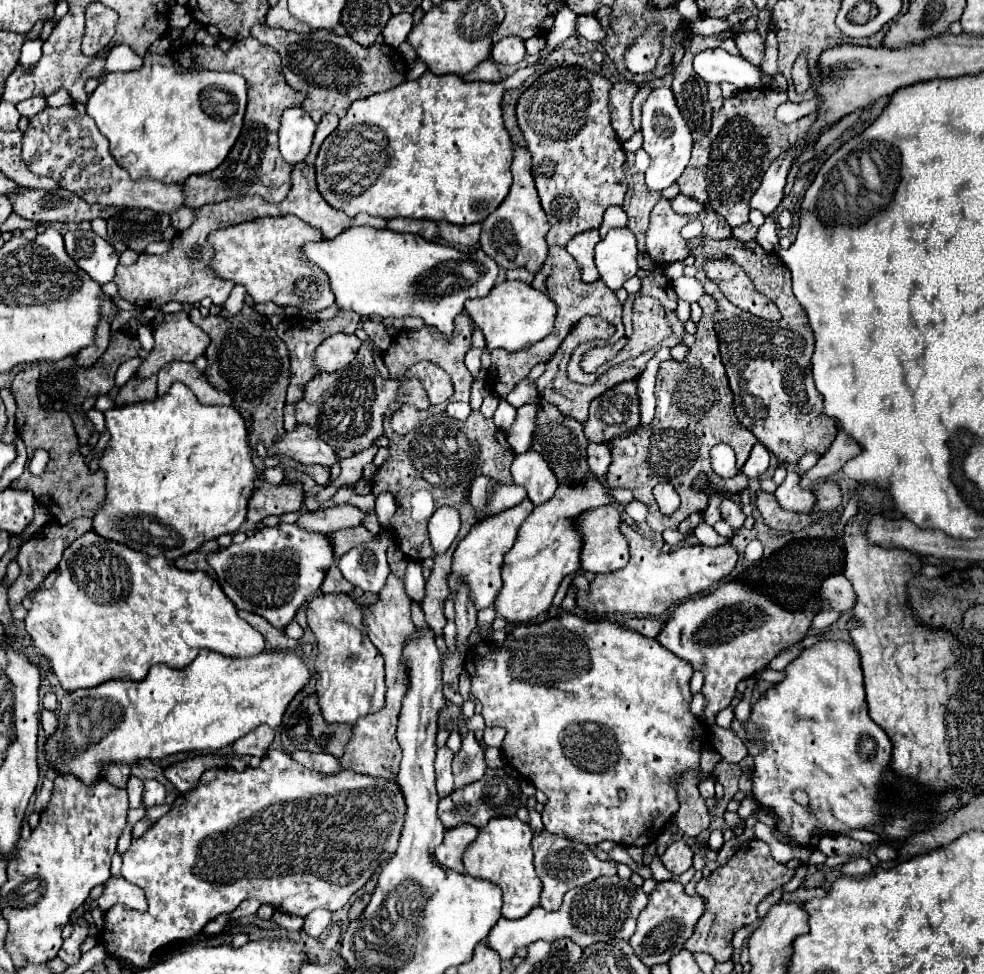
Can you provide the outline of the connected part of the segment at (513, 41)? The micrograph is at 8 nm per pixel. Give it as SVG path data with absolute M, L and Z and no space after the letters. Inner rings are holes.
M506 36L492 46L492 60L498 64L518 64L524 54L524 42L518 36Z

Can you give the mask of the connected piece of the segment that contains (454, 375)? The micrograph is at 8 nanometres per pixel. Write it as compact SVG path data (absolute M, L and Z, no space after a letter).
M456 316L456 322L454 322L454 332L452 332L452 338L444 338L444 336L438 336L436 328L420 328L420 330L400 330L394 338L392 338L392 344L390 348L382 354L382 360L388 368L388 374L396 380L404 378L404 372L416 364L416 362L422 362L422 360L428 360L428 362L434 362L438 364L450 378L452 378L452 384L454 384L454 394L450 396L448 402L456 402L456 400L462 400L462 402L468 402L470 400L470 384L472 384L472 374L466 370L464 366L464 354L470 350L470 336L472 336L472 322L468 316Z

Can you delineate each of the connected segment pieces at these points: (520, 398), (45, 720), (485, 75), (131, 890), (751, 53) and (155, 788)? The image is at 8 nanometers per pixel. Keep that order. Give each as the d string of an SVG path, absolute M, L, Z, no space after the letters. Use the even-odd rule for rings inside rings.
M522 380L522 382L516 384L516 388L506 396L506 400L508 400L514 408L520 408L520 406L524 406L524 404L536 402L536 400L538 400L538 392L536 392L534 382Z
M42 710L40 722L42 722L42 728L44 728L44 732L46 732L46 738L50 738L50 736L56 732L56 726L58 726L56 714L50 712L50 710Z
M484 60L472 72L464 74L464 80L468 80L468 82L474 82L474 80L480 80L480 82L500 82L500 76L502 74L494 66L494 62L492 60Z
M110 876L104 884L102 896L98 898L98 908L100 910L108 910L114 904L124 904L124 906L141 912L148 908L144 892L138 886L126 882L122 876Z
M744 32L734 38L740 54L746 60L752 60L752 64L762 64L764 62L764 40L760 38L758 32Z
M156 780L144 782L144 794L142 794L142 804L144 804L144 808L162 804L164 798L166 798L166 790L164 790L164 786L162 786L160 782L156 782Z

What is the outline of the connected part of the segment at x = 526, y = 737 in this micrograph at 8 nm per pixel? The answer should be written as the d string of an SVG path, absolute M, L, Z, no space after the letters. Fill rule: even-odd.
M562 614L558 618L550 618L542 624L518 624L506 628L504 644L496 642L478 642L470 648L470 654L464 662L466 672L472 680L472 696L476 696L482 704L482 718L486 726L502 726L506 730L506 738L502 744L502 754L506 756L508 764L526 776L536 788L540 788L548 802L542 812L544 830L560 836L570 836L582 844L598 844L602 840L612 840L622 846L638 846L648 844L658 838L658 834L666 828L666 824L678 812L679 802L676 792L672 792L672 776L680 776L688 768L700 766L700 750L704 744L704 726L698 718L694 718L688 710L692 694L690 694L690 676L692 666L666 650L658 640L646 638L618 622L612 620L586 620L576 614ZM618 792L626 792L626 800L618 798Z

